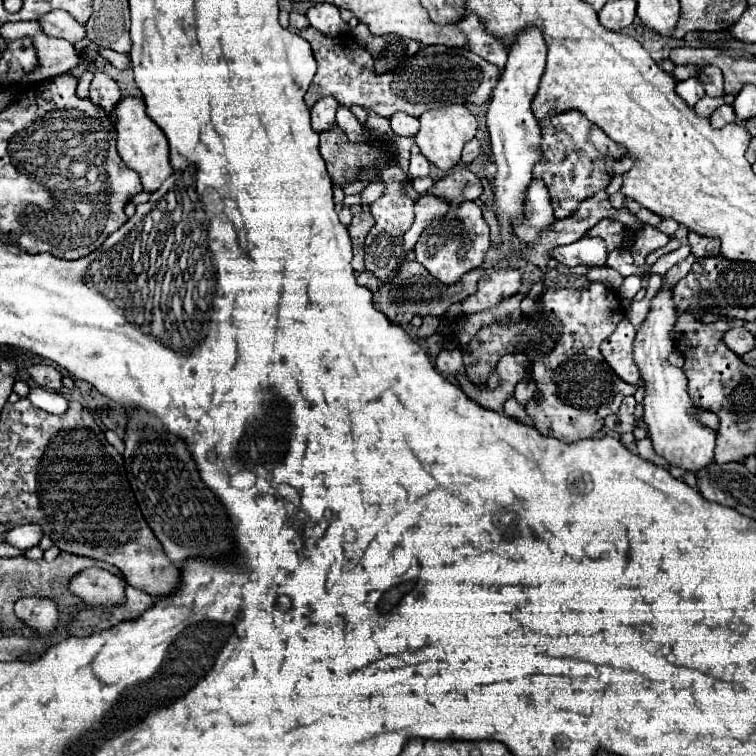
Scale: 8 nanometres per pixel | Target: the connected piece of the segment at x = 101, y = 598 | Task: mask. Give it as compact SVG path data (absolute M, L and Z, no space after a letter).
M98 567L86 569L70 581L70 591L84 599L86 605L116 605L124 597L124 587L122 579Z

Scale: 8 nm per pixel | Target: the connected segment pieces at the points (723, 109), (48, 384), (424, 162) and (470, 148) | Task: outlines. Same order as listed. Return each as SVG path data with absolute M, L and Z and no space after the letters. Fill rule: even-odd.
M720 105L712 115L710 115L710 121L714 123L714 127L716 129L720 129L720 127L724 127L724 125L728 125L728 123L736 123L738 119L736 119L736 113L734 113L734 109L732 109L732 105Z
M32 365L28 369L28 375L42 387L50 389L50 391L60 391L62 389L62 379L64 375L54 369L54 367L48 367L48 365Z
M422 153L412 155L412 163L410 163L410 179L428 175L428 169L430 169L430 163L428 163L428 159L426 159Z
M472 139L470 143L464 145L464 151L462 151L462 163L470 165L470 163L480 155L480 151L482 151L482 143L480 143L480 139Z

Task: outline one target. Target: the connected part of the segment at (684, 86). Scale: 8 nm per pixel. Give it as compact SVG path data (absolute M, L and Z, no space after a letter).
M688 79L676 85L676 93L684 99L684 103L688 107L694 107L702 97L704 97L704 85L698 79Z

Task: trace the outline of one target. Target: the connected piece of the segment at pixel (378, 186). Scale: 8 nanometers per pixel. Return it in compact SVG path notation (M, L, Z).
M374 181L374 183L370 183L364 191L362 191L362 205L364 203L374 203L380 195L382 195L382 191L384 191L384 185L378 181Z

